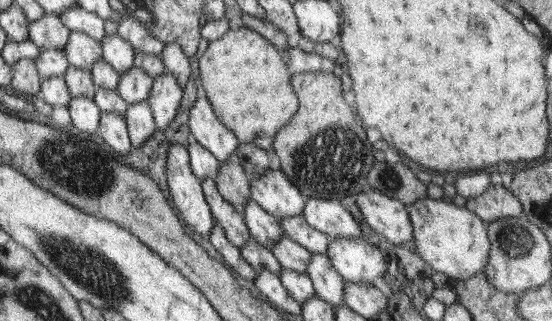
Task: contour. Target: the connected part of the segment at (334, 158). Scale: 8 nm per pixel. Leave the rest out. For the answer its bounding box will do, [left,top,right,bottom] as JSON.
[273,71,374,226]

